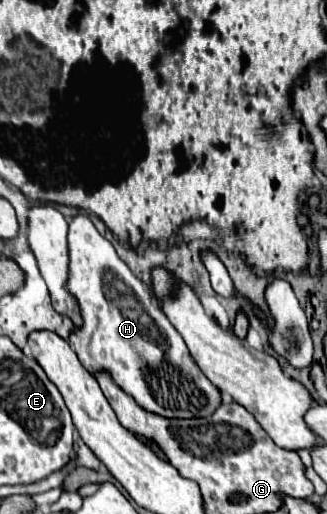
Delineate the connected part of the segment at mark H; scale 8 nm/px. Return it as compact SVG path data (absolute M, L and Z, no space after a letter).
M75 216L69 224L69 282L67 290L77 298L83 326L73 330L69 344L75 350L79 362L89 370L107 370L115 384L131 394L135 402L159 416L185 416L185 418L205 418L221 406L221 392L201 374L199 366L193 362L183 338L173 328L173 324L163 314L161 306L155 306L145 284L129 270L129 266L117 256L109 240L105 240L87 216Z

